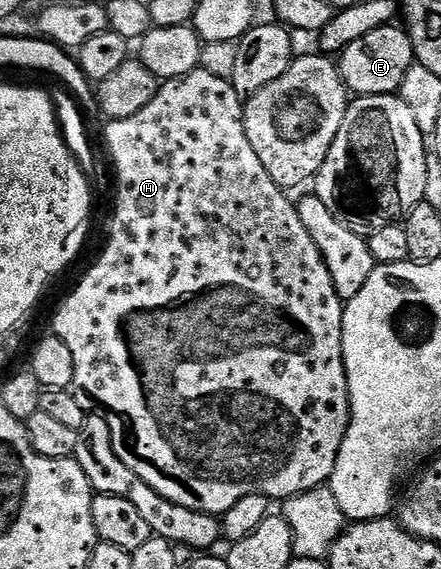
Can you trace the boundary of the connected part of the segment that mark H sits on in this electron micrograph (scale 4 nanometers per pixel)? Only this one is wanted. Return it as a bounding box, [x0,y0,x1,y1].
[52,70,350,517]

